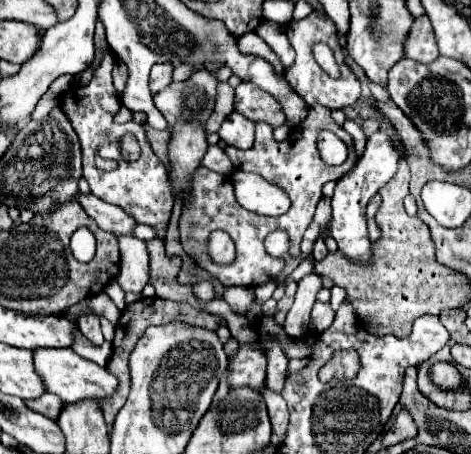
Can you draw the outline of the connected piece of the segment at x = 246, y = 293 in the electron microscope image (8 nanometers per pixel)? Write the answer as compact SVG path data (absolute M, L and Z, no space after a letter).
M225 287L225 293L223 293L223 301L227 301L231 305L231 309L241 317L245 317L253 299L255 297L249 287Z

